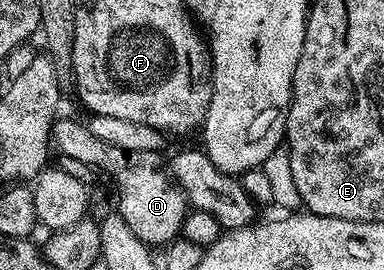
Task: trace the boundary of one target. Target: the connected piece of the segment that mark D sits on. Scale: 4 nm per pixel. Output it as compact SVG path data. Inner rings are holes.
M64 118L54 123L52 139L58 153L82 158L94 156L91 160L93 168L113 175L113 184L117 187L116 211L121 213L123 222L131 226L135 238L150 246L156 244L165 246L178 239L187 215L187 199L184 189L167 171L166 161L165 164L161 161L160 151L124 152L95 138L89 128L82 123L72 124Z

